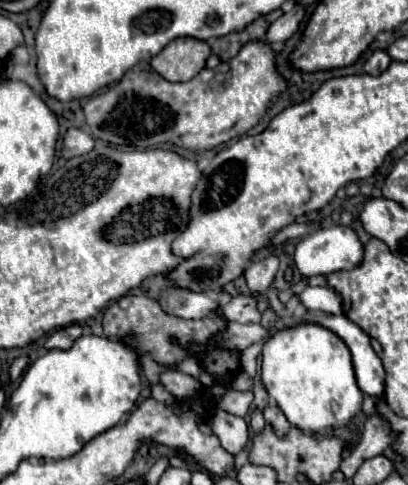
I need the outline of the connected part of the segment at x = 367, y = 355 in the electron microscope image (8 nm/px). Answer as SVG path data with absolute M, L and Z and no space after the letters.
M304 316L302 322L318 322L330 328L334 334L338 334L352 352L352 364L360 390L368 396L384 394L384 366L380 356L374 352L370 344L370 336L364 330L360 330L346 316L326 316L326 318Z

